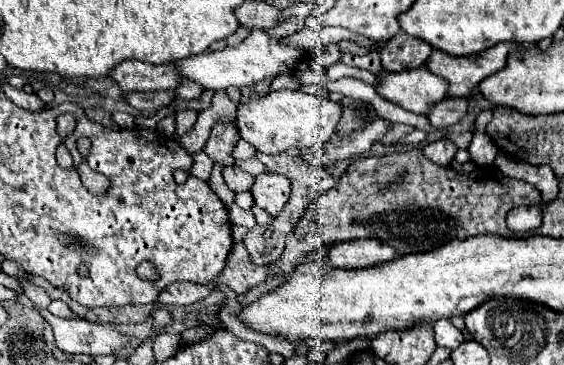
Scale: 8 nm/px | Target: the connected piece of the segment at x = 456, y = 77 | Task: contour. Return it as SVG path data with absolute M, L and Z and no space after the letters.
M503 42L471 56L449 56L435 50L427 60L427 68L449 82L449 96L469 96L481 80L499 72L507 64L507 54L511 50L521 48L521 44Z

